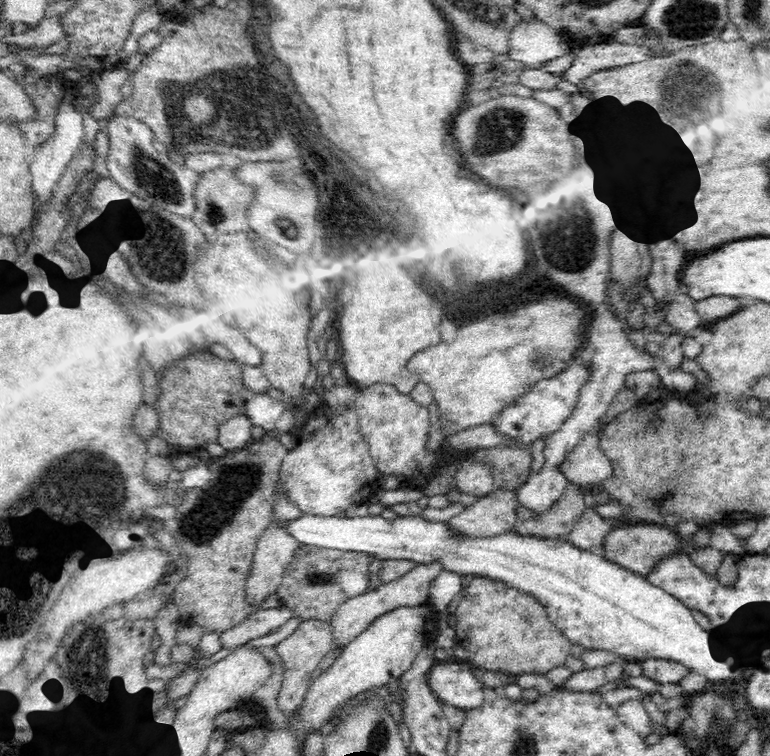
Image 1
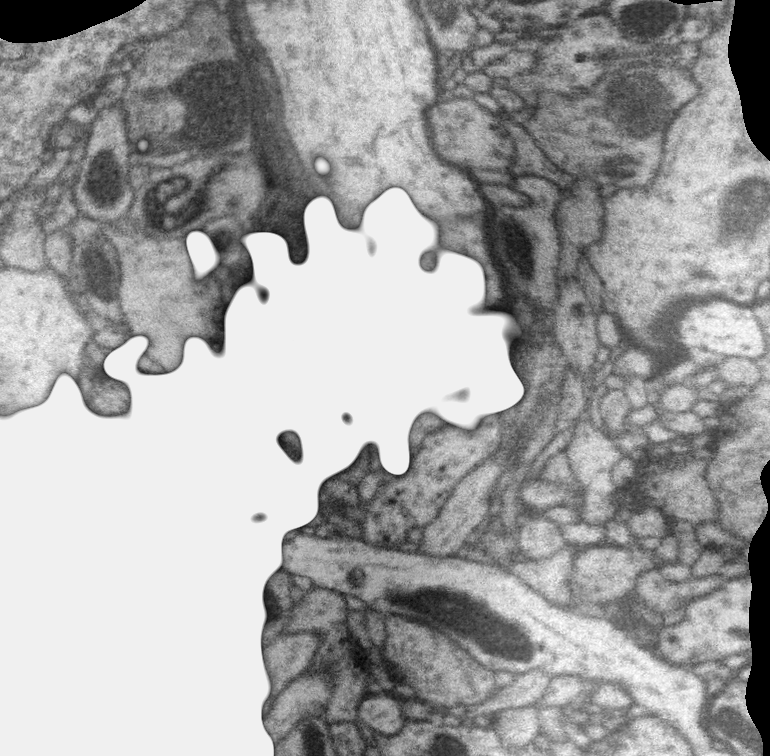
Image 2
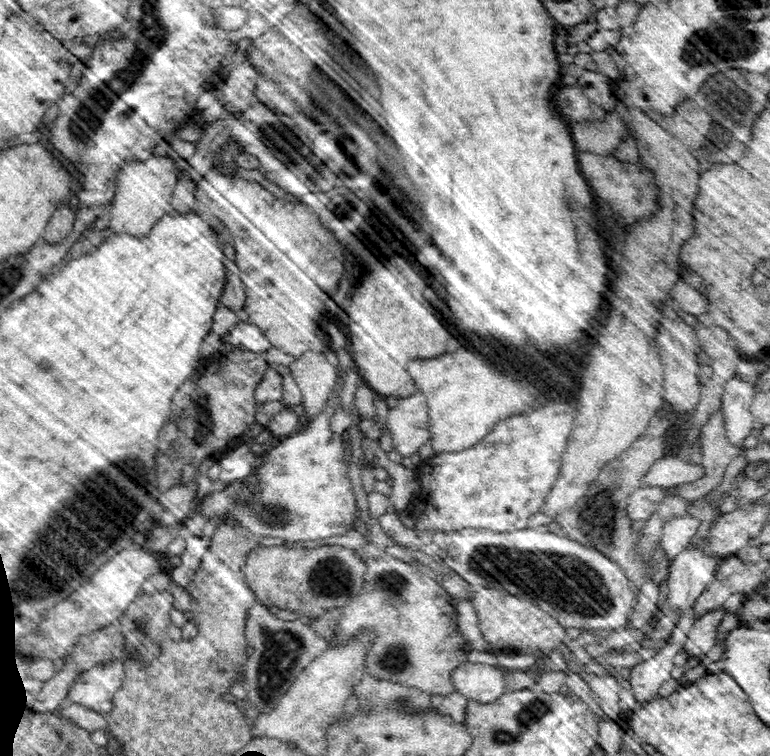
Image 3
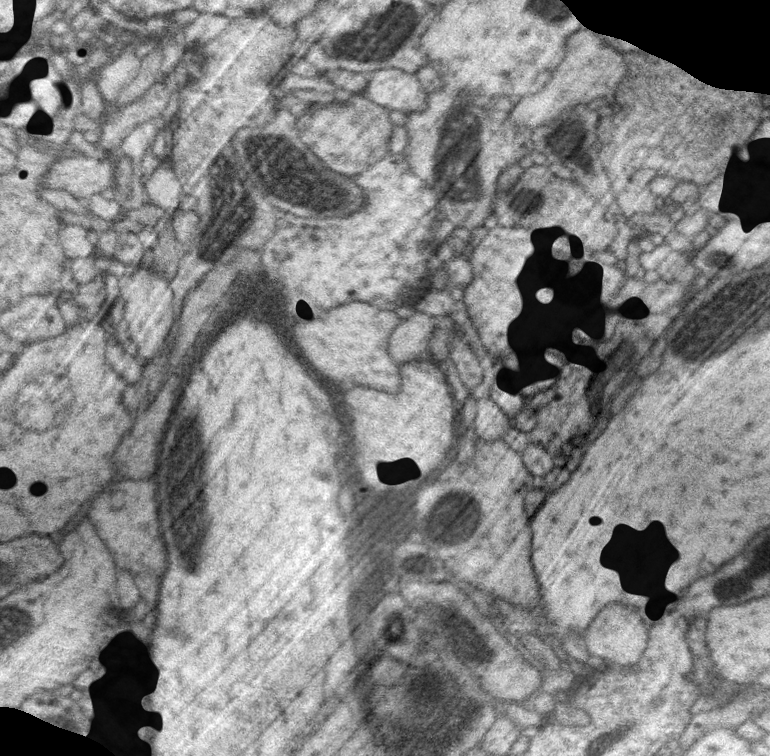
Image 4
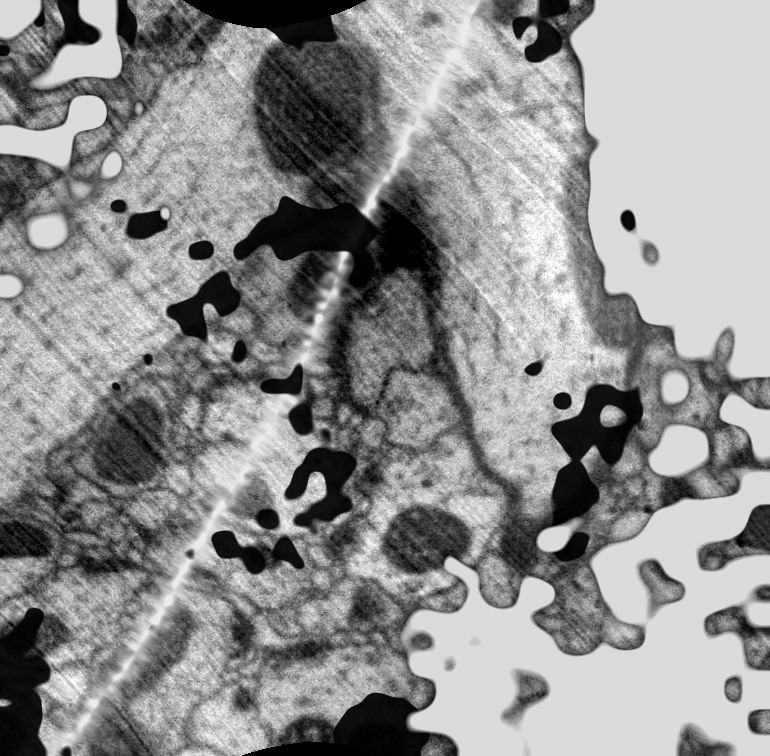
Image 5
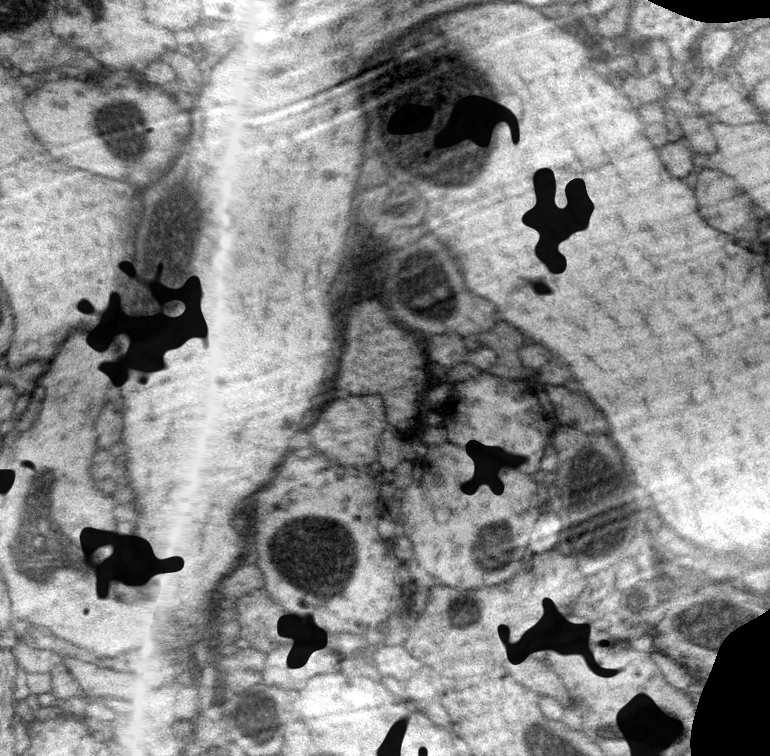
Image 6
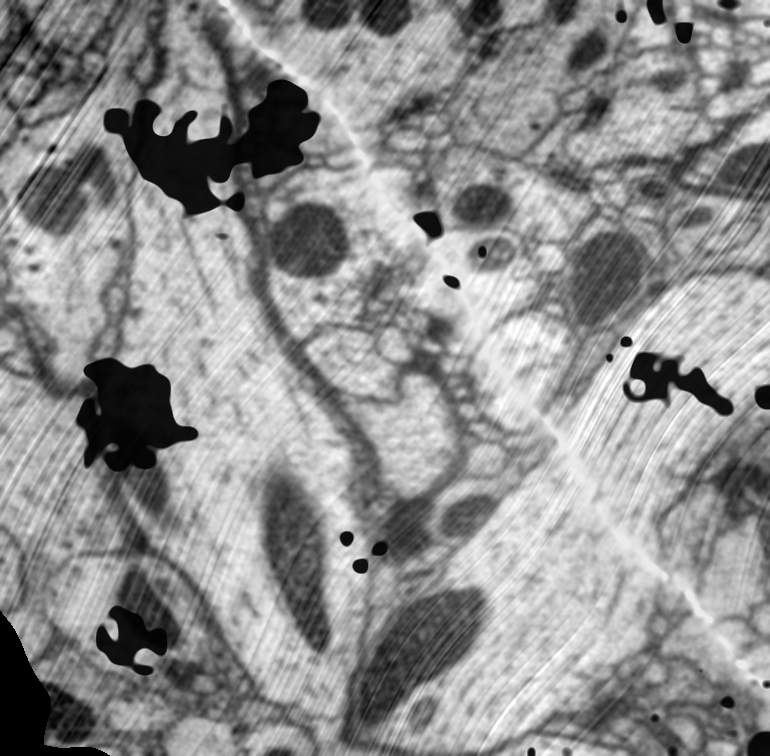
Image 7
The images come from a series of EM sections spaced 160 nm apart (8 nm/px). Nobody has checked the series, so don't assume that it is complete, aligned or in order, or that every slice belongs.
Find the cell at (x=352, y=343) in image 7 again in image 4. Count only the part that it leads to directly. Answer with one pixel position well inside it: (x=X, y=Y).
(x=347, y=343)

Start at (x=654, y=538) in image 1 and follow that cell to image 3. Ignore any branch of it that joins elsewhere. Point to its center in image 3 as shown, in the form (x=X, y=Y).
(x=733, y=530)

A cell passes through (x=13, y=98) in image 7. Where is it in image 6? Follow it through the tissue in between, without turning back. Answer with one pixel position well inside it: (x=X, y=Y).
(x=29, y=660)

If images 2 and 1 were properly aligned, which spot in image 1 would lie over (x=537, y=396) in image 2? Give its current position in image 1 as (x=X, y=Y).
(x=593, y=362)

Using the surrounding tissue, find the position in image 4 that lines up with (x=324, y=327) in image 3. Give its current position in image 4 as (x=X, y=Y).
(x=473, y=448)

